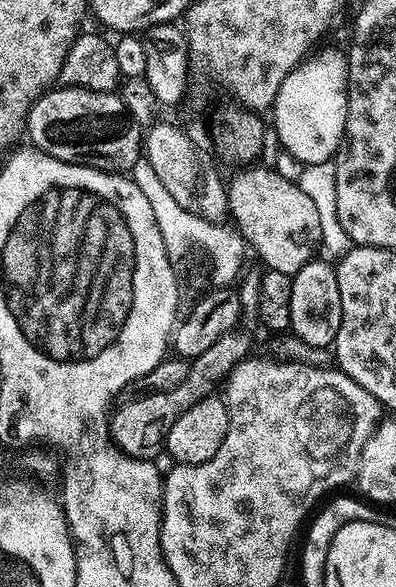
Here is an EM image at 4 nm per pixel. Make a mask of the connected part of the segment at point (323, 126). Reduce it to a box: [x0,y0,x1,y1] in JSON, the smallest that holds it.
[271,52,349,166]

